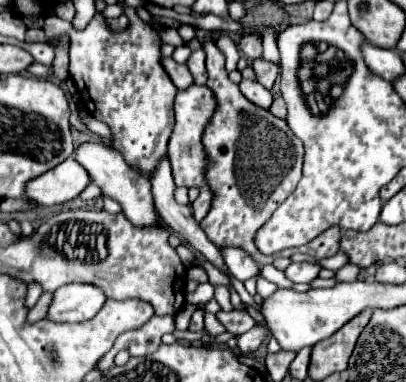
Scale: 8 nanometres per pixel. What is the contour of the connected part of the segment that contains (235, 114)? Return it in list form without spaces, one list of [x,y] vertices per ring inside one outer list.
[[[204,38],[202,50],[206,52],[208,86],[216,94],[218,110],[204,132],[204,148],[208,152],[208,158],[212,160],[206,178],[210,188],[214,190],[214,200],[210,212],[200,222],[200,228],[216,246],[240,246],[250,252],[252,258],[260,264],[272,264],[272,260],[276,260],[278,256],[292,256],[296,252],[308,254],[316,260],[334,256],[340,248],[342,236],[340,228],[334,226],[300,248],[288,248],[272,256],[264,256],[256,248],[254,238],[258,228],[270,220],[278,204],[282,204],[298,186],[298,180],[302,176],[304,148],[302,142],[288,128],[286,120],[272,116],[268,110],[258,108],[242,96],[238,84],[228,78],[228,72],[224,68],[224,54],[218,50],[214,38]]]

